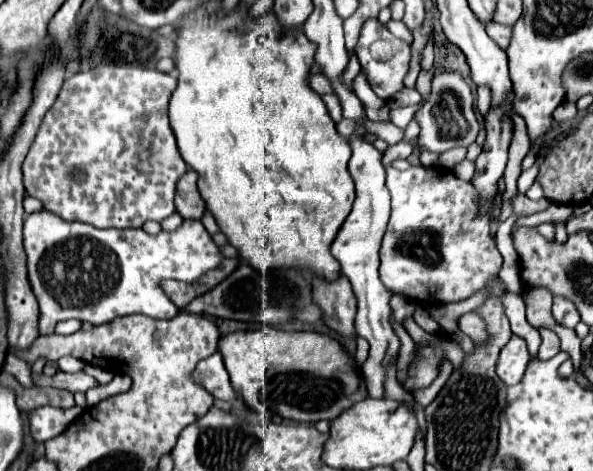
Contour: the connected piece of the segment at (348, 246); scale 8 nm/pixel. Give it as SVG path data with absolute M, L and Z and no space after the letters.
M356 129L354 135L350 135L350 147L352 147L352 157L348 163L350 175L356 183L356 201L352 205L352 213L340 227L336 239L332 241L332 255L340 263L342 273L350 279L354 295L358 299L358 313L356 313L356 333L362 335L370 343L370 355L366 363L362 365L362 375L368 385L368 393L372 399L388 399L386 397L386 375L390 365L400 353L400 339L394 333L390 325L390 297L392 293L380 283L380 245L382 237L386 231L388 215L390 215L390 191L384 185L386 171L384 165L380 163L380 151L374 149L372 143L366 143L360 139L364 129Z

